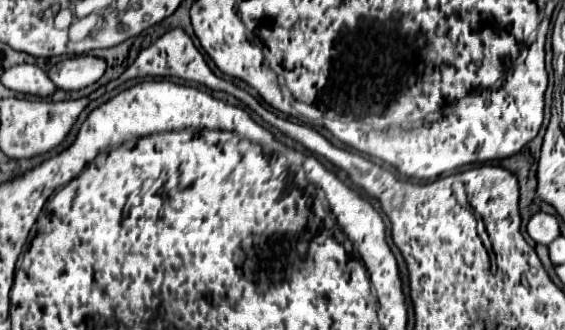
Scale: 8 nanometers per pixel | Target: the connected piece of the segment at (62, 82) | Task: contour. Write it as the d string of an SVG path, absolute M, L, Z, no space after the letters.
M73 55L55 63L49 71L51 81L65 91L85 89L101 79L107 69L107 61L95 55Z

